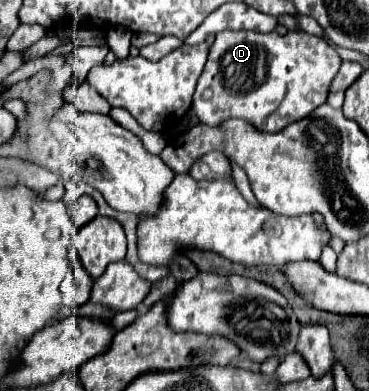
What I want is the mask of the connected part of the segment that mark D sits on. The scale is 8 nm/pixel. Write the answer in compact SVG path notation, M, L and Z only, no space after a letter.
M223 30L217 34L213 50L209 50L209 58L199 78L191 110L207 126L217 126L227 118L241 118L263 132L279 132L287 124L305 118L305 114L311 114L327 100L329 84L335 78L341 62L343 60L333 44L329 44L323 36L307 34L305 30L287 30L287 34Z

